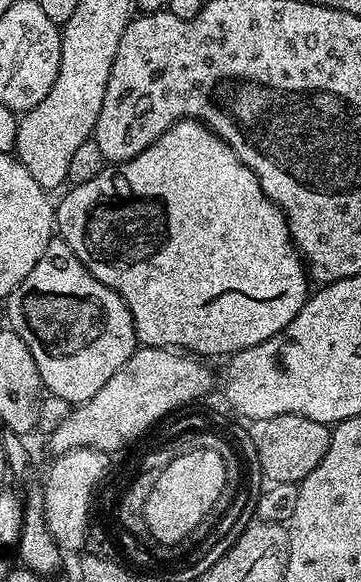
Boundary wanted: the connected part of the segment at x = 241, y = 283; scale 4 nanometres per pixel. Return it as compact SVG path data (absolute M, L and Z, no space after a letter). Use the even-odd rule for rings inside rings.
M187 119L176 122L171 129L164 131L164 135L157 137L147 149L140 151L140 155L136 155L131 161L104 167L96 176L88 179L88 183L67 188L62 195L62 202L59 200L56 205L56 229L61 240L66 241L68 247L72 247L80 263L84 263L84 267L88 267L88 271L96 275L100 283L112 287L112 291L116 291L116 295L124 299L134 320L139 346L185 351L202 359L218 357L221 353L233 355L242 349L256 347L272 339L272 335L276 335L281 329L286 329L288 323L296 319L311 292L312 285L308 280L305 264L302 256L298 254L294 240L290 237L290 228L280 207L272 203L268 195L264 195L256 175L244 163L240 163L236 151L232 151L232 147L222 142L201 121Z

